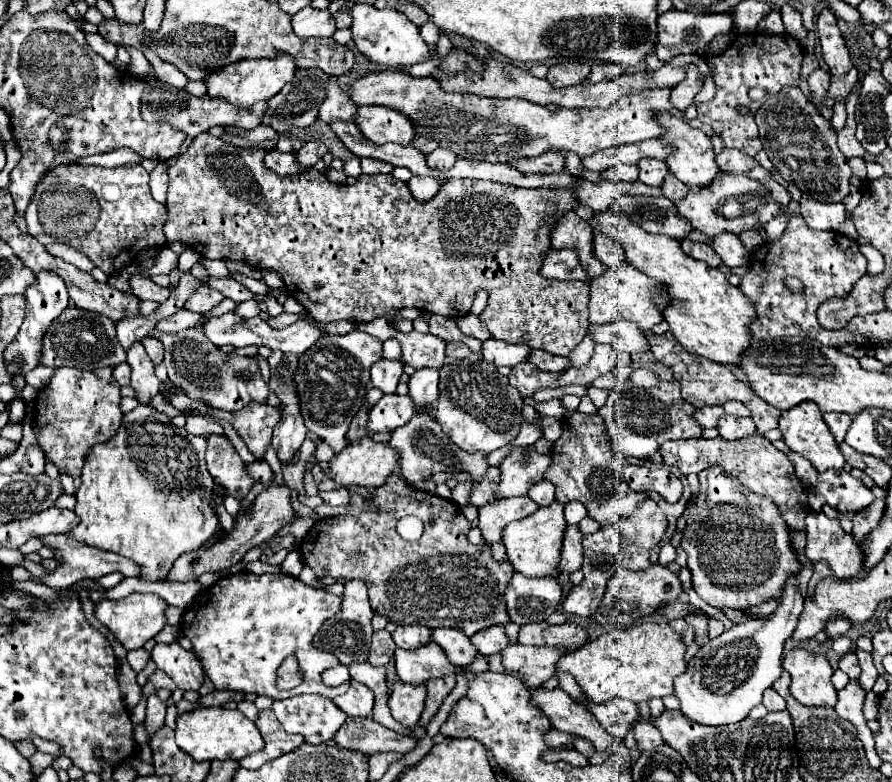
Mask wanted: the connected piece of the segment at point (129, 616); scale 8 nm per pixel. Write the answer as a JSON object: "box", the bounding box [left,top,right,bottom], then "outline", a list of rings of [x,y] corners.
{"box":[95,593,167,651],"outline":[[[131,593],[123,599],[101,599],[95,603],[95,617],[113,633],[115,641],[121,643],[127,651],[141,649],[149,639],[153,639],[165,627],[165,609],[167,603],[157,595],[141,595]]]}

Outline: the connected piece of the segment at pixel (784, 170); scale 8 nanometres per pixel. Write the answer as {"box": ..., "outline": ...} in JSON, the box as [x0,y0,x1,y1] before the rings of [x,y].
{"box":[755,87,853,203],"outline":[[[783,87],[775,97],[769,97],[757,109],[755,123],[763,149],[787,183],[821,203],[841,203],[849,195],[853,171],[837,147],[837,133],[831,127],[831,121],[809,103],[799,87]]]}

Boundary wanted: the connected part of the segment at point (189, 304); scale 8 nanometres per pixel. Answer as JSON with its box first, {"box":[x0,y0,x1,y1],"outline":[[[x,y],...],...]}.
{"box":[185,287,223,313],"outline":[[[199,287],[191,293],[191,297],[185,301],[185,309],[189,311],[197,311],[197,313],[205,313],[209,309],[213,309],[219,301],[223,299],[223,295],[211,287]]]}

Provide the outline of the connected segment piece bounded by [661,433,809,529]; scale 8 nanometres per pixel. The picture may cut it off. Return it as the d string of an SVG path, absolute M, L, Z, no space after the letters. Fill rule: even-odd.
M749 435L741 437L737 441L727 441L721 437L715 439L685 439L685 441L669 441L661 447L663 463L669 463L677 467L683 473L699 473L705 467L711 467L713 463L721 463L725 467L725 472L736 476L749 491L755 493L765 493L773 497L775 505L783 511L785 521L791 523L791 527L803 529L805 515L809 513L809 503L807 503L807 493L809 489L795 477L793 463L771 445L769 439L761 435ZM767 451L767 453L761 453Z

